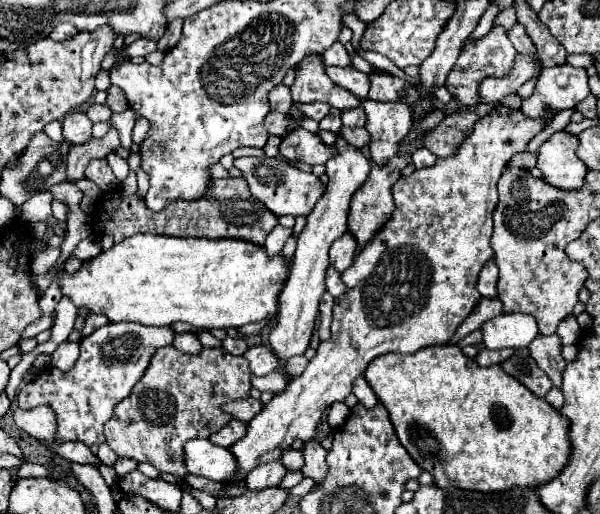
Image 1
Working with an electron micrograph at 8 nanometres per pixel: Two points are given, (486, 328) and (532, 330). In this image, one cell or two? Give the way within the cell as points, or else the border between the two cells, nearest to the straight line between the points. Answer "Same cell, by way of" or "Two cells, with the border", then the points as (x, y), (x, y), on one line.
Same cell, by way of (490, 331)

